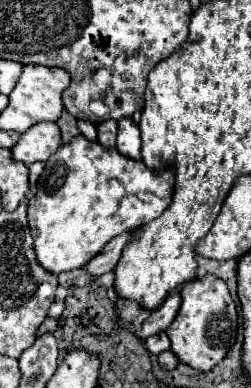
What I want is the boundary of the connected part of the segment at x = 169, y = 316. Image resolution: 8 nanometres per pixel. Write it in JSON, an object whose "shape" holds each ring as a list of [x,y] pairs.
{"shape":[[[171,293],[171,295],[163,301],[163,305],[143,321],[143,327],[141,327],[139,337],[141,337],[141,339],[147,339],[149,335],[155,335],[155,333],[159,333],[159,331],[167,331],[167,327],[169,327],[171,321],[175,319],[179,307],[181,307],[181,295],[179,295],[179,293]]]}

